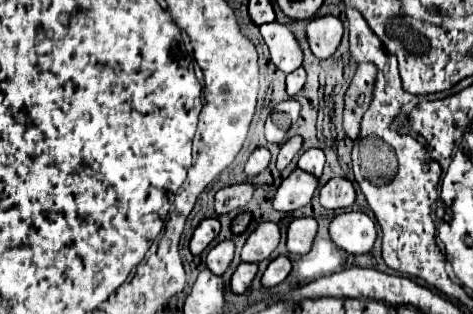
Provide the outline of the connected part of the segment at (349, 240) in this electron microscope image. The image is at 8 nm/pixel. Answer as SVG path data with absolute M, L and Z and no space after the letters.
M343 212L331 222L329 234L341 250L349 254L367 254L377 240L377 226L365 212Z

